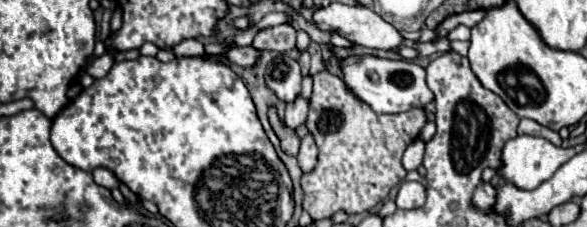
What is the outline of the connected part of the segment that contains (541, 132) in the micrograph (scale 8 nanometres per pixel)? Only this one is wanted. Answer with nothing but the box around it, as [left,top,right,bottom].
[517,119,561,147]

